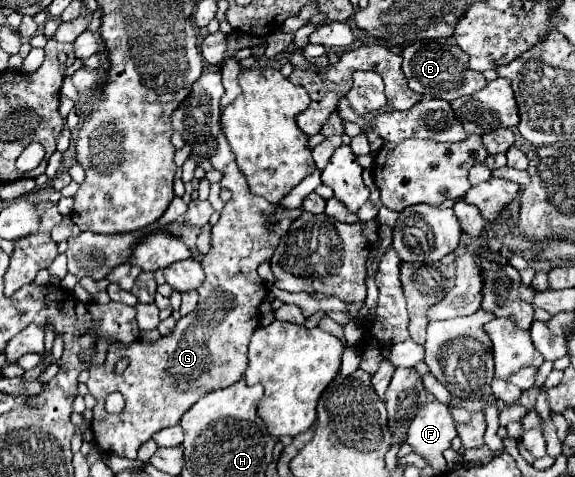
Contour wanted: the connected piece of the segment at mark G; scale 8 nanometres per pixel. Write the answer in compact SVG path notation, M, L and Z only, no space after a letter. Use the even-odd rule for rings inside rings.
M223 126L217 134L217 150L209 162L223 174L221 188L231 192L231 200L223 206L219 222L211 228L211 250L201 260L207 278L197 290L199 304L195 312L183 316L175 330L157 342L137 340L127 348L121 344L109 346L107 360L101 366L89 368L91 378L87 380L87 386L89 394L97 400L91 428L95 442L103 452L135 458L135 452L143 442L155 432L175 426L203 394L231 386L245 374L247 346L259 326L259 306L267 296L267 288L259 278L257 268L261 262L271 260L279 238L303 210L289 210L249 192L245 176L237 168L235 154L223 134ZM269 218L277 220L271 230L267 230ZM121 358L127 358L129 366L123 374L115 374L115 364ZM111 392L121 392L127 402L121 414L109 414L105 410L105 398Z

